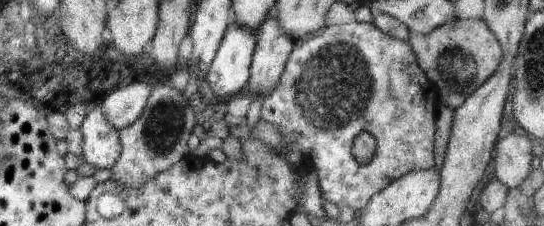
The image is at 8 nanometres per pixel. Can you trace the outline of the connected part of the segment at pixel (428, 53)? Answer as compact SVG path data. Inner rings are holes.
M451 17L429 34L410 32L408 43L421 70L440 93L449 91L467 97L492 76L503 56L493 31L483 19L459 20Z

